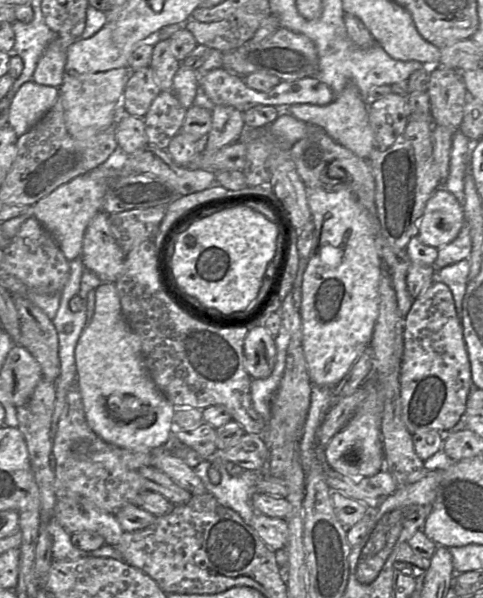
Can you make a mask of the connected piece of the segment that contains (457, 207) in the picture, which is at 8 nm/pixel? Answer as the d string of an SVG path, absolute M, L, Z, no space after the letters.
M440 186L425 206L418 237L426 245L441 248L455 240L464 226L463 204Z

